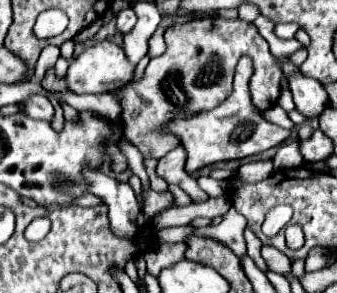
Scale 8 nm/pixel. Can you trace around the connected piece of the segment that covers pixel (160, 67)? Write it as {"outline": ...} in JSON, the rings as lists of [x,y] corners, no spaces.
{"outline":[[[201,17],[169,29],[165,33],[165,43],[165,53],[149,61],[143,79],[127,85],[121,93],[123,133],[139,147],[143,157],[151,155],[161,159],[167,151],[179,145],[179,137],[165,131],[171,121],[179,117],[187,119],[201,111],[211,111],[231,95],[235,65],[245,53],[251,55],[255,63],[255,75],[251,77],[255,107],[269,109],[281,93],[283,71],[275,63],[269,45],[259,35],[255,23],[247,23],[239,17]]]}

